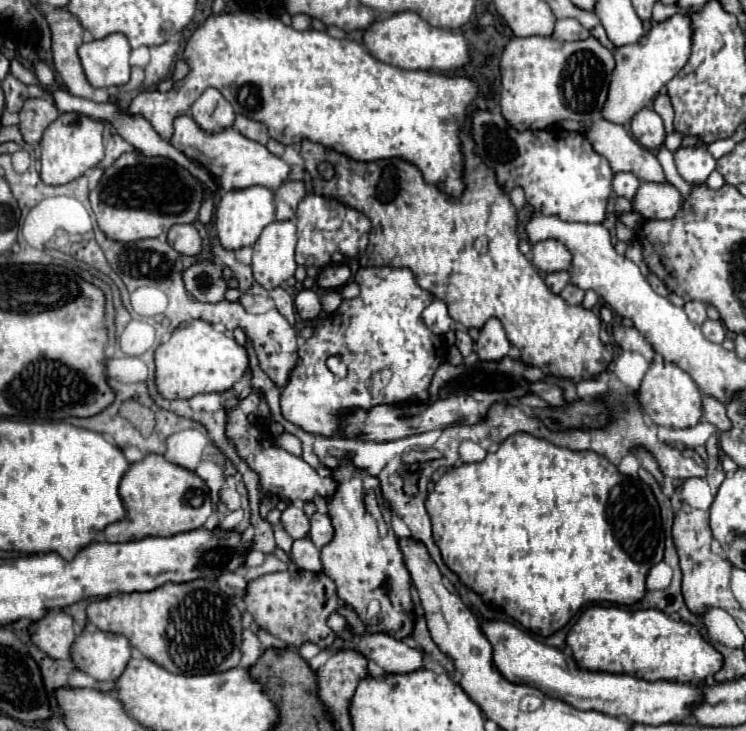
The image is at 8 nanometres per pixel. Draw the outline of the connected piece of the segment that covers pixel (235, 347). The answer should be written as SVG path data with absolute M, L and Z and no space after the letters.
M198 319L178 325L172 337L156 347L154 367L154 383L164 399L190 399L200 393L222 393L230 389L246 373L248 353L232 337Z

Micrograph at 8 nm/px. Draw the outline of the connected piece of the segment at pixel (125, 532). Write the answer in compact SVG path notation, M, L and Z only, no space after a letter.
M146 455L142 461L132 463L120 481L120 497L124 497L126 519L130 523L112 523L104 529L106 541L136 541L148 535L170 537L184 531L194 531L204 525L212 513L210 491L206 483L192 471L168 463L162 455Z

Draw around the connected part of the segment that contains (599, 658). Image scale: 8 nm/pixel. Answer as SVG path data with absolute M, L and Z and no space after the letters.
M588 607L580 619L572 625L566 635L566 645L572 649L574 661L586 671L608 671L608 673L628 673L642 677L644 681L678 681L698 685L706 677L722 669L722 655L698 633L698 629L684 621L674 621L660 609L638 609L628 611L622 607Z

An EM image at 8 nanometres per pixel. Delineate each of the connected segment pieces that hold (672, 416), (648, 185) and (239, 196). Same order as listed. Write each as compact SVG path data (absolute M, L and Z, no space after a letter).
M652 361L642 383L638 389L638 403L642 411L656 423L664 427L676 427L676 429L686 429L692 427L700 421L702 417L702 395L692 377L676 367L674 363L666 361Z
M642 181L632 199L632 211L640 213L644 219L672 219L680 203L682 195L674 185Z
M262 185L246 187L246 189L234 189L222 195L218 207L216 207L216 235L224 249L242 249L248 245L254 245L260 237L262 229L274 221L274 193Z

